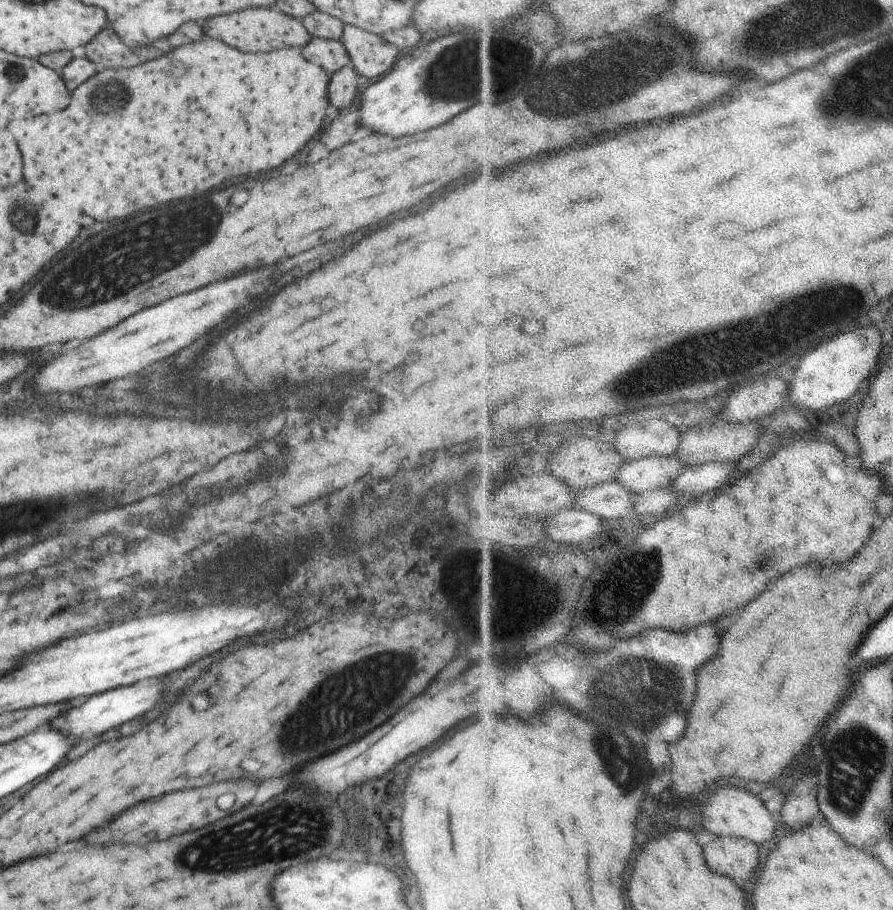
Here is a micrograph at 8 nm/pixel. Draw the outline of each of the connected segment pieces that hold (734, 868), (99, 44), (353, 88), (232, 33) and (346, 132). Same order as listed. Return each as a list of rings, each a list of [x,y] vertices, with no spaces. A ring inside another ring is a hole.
[[[716,837],[704,846],[708,864],[718,874],[750,880],[756,868],[764,867],[765,855],[757,842],[738,837]]]
[[[102,30],[85,45],[86,58],[94,64],[102,64],[102,68],[108,68],[120,64],[120,66],[134,66],[134,56],[128,46],[124,46],[118,36],[112,30]]]
[[[352,64],[343,66],[330,75],[328,84],[328,100],[336,108],[348,108],[356,100],[358,94],[358,73]]]
[[[248,8],[228,16],[214,16],[204,22],[204,32],[212,38],[220,38],[226,44],[244,52],[270,52],[284,46],[304,46],[310,36],[306,28],[292,16],[286,16],[272,8]]]
[[[356,106],[338,112],[338,116],[324,128],[324,134],[322,134],[322,144],[326,150],[332,152],[348,142],[362,140],[370,134],[370,130],[364,130],[362,126],[358,126],[358,114],[359,109]]]

